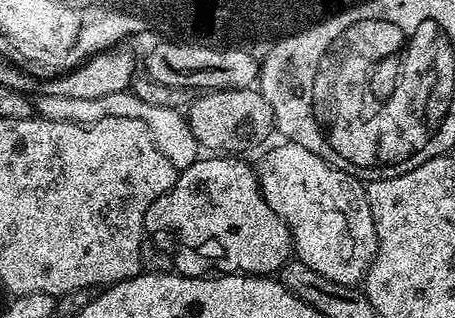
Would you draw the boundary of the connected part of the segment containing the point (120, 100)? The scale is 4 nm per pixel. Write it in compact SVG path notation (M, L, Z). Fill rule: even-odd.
M131 91L103 95L93 99L69 99L63 95L38 96L35 101L35 113L38 117L46 117L52 121L70 121L80 125L90 125L99 120L100 117L138 117L151 131L151 139L171 159L174 169L180 171L191 167L199 159L199 143L189 126L188 116L181 109L171 107L155 107L155 103L143 103Z

